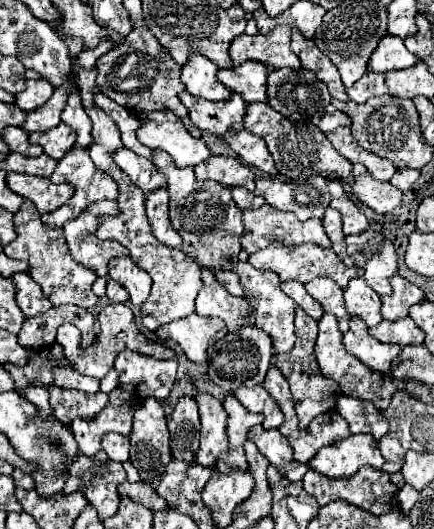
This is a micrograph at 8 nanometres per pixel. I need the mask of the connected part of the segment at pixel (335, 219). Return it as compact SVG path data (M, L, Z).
M329 207L327 211L325 211L325 217L323 217L323 227L325 227L325 233L329 235L329 239L331 239L331 243L333 243L333 251L341 257L341 261L347 265L347 267L351 267L353 265L353 259L347 255L347 251L345 251L345 235L343 235L343 231L341 231L341 213L337 213L337 209L333 209L333 207Z

